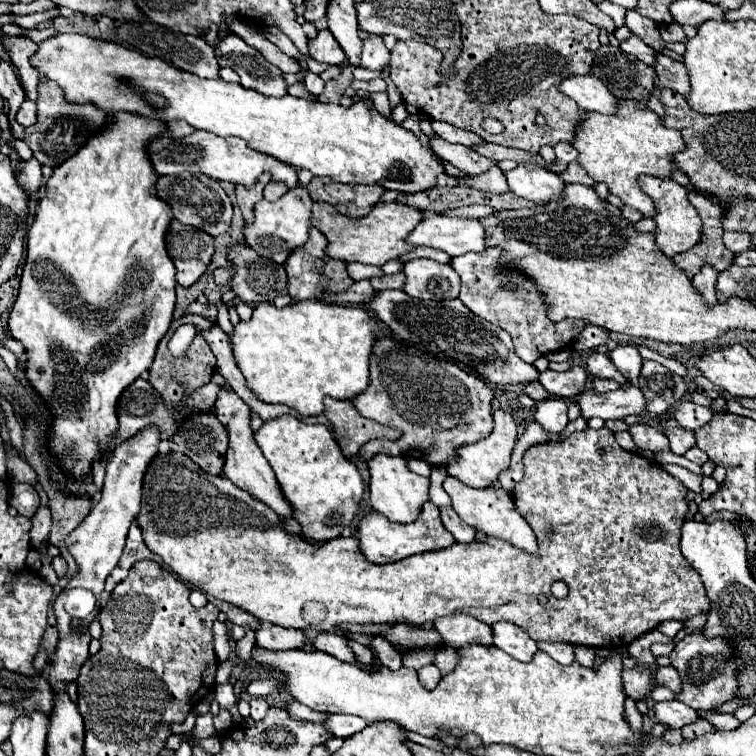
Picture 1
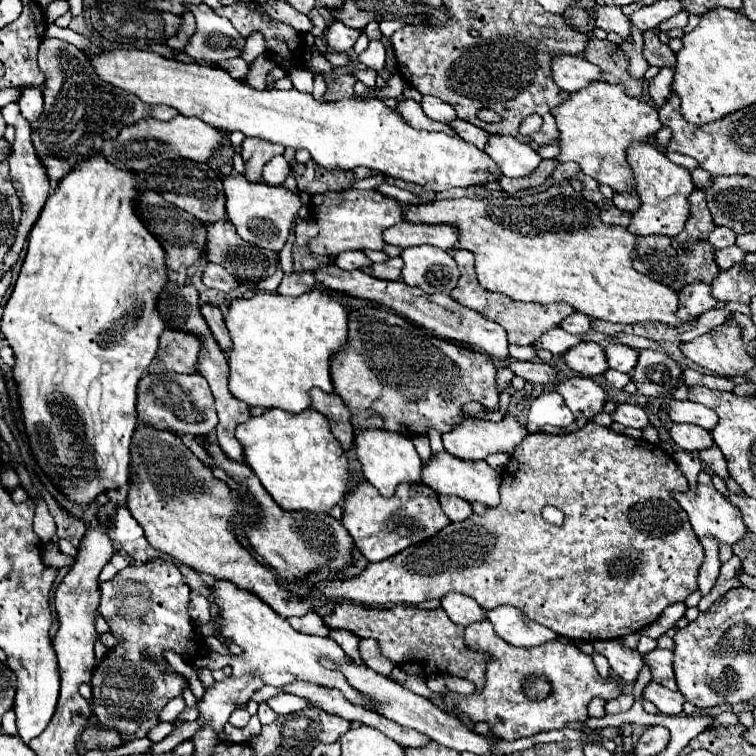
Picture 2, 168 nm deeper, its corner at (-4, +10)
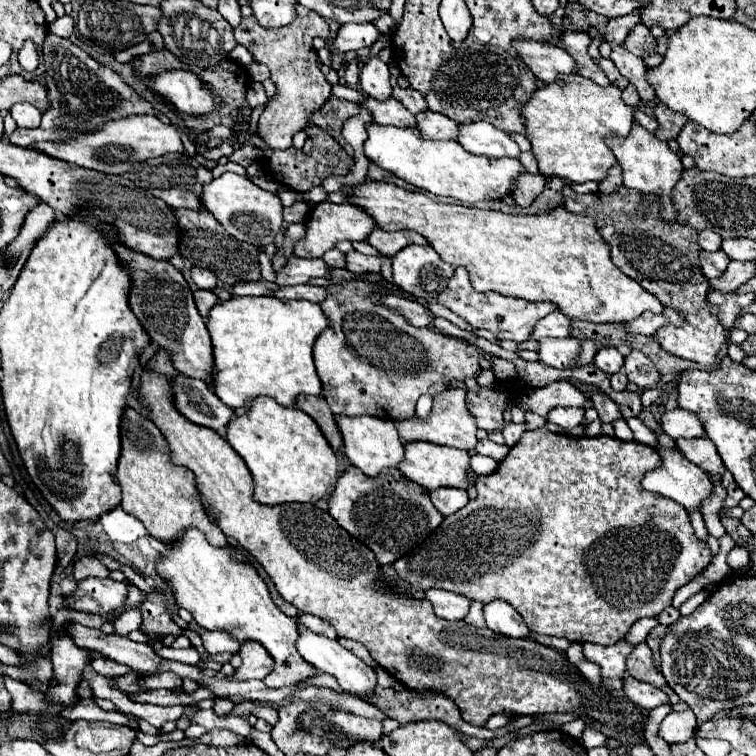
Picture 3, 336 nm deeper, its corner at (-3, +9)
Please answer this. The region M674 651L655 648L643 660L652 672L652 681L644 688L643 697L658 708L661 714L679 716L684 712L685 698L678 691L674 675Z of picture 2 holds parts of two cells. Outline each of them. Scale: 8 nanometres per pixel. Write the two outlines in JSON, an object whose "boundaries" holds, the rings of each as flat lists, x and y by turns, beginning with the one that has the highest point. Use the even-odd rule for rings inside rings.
{"boundaries":[[[655,648,645,654,643,660,652,672,652,681,669,690,678,691,678,683,674,675,674,651]],[[653,681,643,691,643,697,652,702,661,714,673,717,684,712,686,701,682,692,669,690]]]}

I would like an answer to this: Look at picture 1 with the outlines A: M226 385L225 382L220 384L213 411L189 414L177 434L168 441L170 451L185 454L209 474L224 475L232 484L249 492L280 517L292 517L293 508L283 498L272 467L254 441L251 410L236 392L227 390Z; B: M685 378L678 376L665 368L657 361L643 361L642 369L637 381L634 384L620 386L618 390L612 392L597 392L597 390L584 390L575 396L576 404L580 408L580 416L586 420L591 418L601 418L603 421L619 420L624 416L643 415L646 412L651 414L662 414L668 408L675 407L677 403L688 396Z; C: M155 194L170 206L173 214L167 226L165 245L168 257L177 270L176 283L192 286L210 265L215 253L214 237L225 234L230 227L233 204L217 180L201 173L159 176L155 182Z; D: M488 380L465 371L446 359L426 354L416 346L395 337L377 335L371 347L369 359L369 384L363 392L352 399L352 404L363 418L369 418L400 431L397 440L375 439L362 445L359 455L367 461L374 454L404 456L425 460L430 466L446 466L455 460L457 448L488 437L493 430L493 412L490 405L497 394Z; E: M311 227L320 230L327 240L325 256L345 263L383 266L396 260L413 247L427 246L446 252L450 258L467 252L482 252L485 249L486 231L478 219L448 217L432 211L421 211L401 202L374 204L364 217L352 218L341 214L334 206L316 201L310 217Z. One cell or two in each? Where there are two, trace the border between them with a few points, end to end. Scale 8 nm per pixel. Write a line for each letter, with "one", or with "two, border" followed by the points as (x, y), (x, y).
A: two, border (213, 410), (214, 417), (226, 431), (227, 445), (222, 462), (223, 474)
B: two, border (634, 383), (645, 400), (644, 406), (646, 411)
C: two, border (173, 219), (175, 218), (181, 223), (198, 227), (213, 237)
D: one
E: two, border (424, 212), (421, 219), (404, 238), (408, 244), (413, 246)

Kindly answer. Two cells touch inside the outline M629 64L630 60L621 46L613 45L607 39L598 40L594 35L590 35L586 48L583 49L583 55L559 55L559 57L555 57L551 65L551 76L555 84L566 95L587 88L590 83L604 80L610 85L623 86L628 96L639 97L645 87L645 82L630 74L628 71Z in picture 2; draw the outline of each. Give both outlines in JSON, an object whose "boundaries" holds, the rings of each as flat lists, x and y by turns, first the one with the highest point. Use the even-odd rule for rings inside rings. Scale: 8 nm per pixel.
{"boundaries":[[[590,35,586,48,583,49,583,58,601,68,607,84,623,86,628,96,641,96,645,82,630,74,630,60,621,46,613,45,607,39,598,40,594,35]],[[559,55,551,65,551,76,564,94,578,92,590,83,603,81,602,70,583,55]]]}

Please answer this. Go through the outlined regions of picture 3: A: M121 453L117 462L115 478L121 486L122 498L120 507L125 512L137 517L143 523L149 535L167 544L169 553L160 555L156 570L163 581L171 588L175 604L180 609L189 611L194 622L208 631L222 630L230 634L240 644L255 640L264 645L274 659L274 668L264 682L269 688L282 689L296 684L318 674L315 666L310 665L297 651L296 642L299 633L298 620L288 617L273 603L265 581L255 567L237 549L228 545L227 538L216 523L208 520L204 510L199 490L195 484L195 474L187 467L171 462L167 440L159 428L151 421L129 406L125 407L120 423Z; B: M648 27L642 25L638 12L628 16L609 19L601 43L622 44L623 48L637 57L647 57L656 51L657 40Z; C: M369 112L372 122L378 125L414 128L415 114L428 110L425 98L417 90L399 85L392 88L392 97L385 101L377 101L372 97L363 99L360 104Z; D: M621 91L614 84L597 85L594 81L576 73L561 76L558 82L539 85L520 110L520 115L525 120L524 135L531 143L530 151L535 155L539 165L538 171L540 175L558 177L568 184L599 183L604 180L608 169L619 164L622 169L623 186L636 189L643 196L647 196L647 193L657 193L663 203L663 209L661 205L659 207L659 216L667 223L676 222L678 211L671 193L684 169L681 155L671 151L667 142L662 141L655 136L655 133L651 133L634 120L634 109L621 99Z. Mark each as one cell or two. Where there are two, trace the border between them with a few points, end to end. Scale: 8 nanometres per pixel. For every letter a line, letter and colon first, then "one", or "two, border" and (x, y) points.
A: two, border (167, 544), (181, 534), (188, 526), (195, 526), (214, 546), (228, 545)
B: two, border (640, 22), (625, 35), (623, 43)
C: two, border (392, 96), (403, 105), (414, 114)
D: two, border (634, 120), (625, 136), (609, 136), (604, 139), (617, 163)

